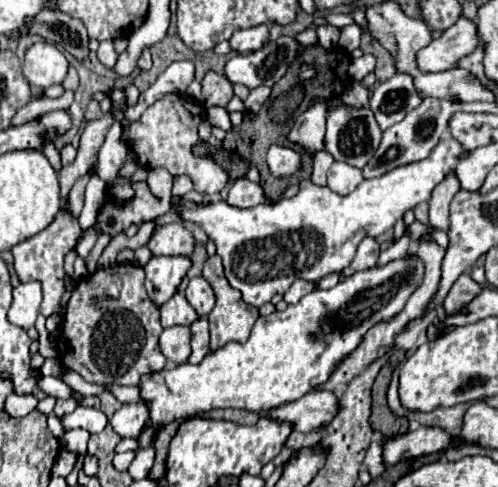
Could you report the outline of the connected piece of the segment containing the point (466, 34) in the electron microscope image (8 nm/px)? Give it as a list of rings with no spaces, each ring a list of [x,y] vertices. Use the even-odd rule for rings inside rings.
[[[460,18],[456,24],[446,28],[440,38],[434,38],[416,54],[416,64],[420,72],[442,72],[454,68],[454,64],[470,54],[478,44],[476,26]]]

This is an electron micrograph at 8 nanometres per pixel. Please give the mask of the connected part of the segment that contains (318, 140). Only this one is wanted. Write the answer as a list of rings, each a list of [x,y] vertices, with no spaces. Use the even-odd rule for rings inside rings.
[[[314,100],[308,110],[304,110],[292,132],[290,132],[290,142],[296,142],[300,146],[304,146],[310,154],[316,152],[316,150],[322,150],[324,148],[324,126],[326,126],[326,112],[328,112],[328,106],[326,106],[326,100]]]

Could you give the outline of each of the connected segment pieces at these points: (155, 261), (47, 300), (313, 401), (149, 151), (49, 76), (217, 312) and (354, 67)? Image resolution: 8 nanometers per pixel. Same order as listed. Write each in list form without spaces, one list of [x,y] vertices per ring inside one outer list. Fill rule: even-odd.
[[[184,256],[150,258],[150,262],[144,266],[146,292],[156,308],[160,308],[178,292],[178,286],[190,266],[192,266],[190,258],[184,258]]]
[[[60,210],[60,214],[56,216],[56,220],[42,230],[40,234],[16,244],[12,248],[12,256],[14,256],[14,270],[18,274],[20,282],[40,282],[42,284],[42,292],[44,292],[44,300],[40,304],[40,312],[48,318],[50,314],[56,314],[60,308],[60,298],[64,294],[64,256],[68,250],[72,250],[76,246],[80,238],[80,226],[78,220],[70,214]]]
[[[314,390],[300,400],[266,412],[266,416],[278,422],[292,422],[294,430],[312,432],[328,426],[338,414],[338,410],[340,398],[332,390]]]
[[[170,94],[162,98],[154,106],[150,106],[138,122],[130,126],[130,148],[138,156],[142,168],[158,168],[164,166],[172,176],[188,174],[194,180],[194,190],[200,194],[214,194],[220,192],[228,176],[226,172],[212,160],[212,158],[198,158],[192,154],[192,146],[200,140],[198,126],[206,118],[204,108],[198,102],[186,100],[178,94]]]
[[[36,42],[26,50],[22,72],[30,86],[48,88],[52,84],[62,84],[68,72],[66,56],[48,42]]]
[[[216,254],[216,256],[210,256],[204,264],[204,274],[202,274],[208,284],[212,286],[214,294],[216,294],[216,306],[214,310],[210,312],[208,316],[208,322],[210,322],[210,350],[218,350],[220,346],[228,344],[228,342],[246,342],[248,336],[250,336],[250,330],[252,330],[252,324],[256,322],[258,318],[258,308],[256,306],[250,306],[242,300],[240,292],[234,290],[226,276],[224,276],[224,270],[222,270],[222,258]]]
[[[364,54],[364,56],[352,60],[352,64],[350,64],[350,68],[348,68],[348,74],[350,74],[354,80],[362,80],[362,78],[364,78],[368,72],[372,72],[374,68],[376,68],[374,56]]]

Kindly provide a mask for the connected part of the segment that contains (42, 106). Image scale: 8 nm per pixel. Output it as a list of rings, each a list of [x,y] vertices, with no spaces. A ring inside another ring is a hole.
[[[66,90],[62,98],[40,98],[40,100],[30,100],[26,106],[22,106],[16,116],[12,118],[12,126],[22,126],[30,120],[34,120],[38,114],[46,114],[46,112],[52,112],[52,110],[66,110],[74,100],[74,92],[72,90]]]

